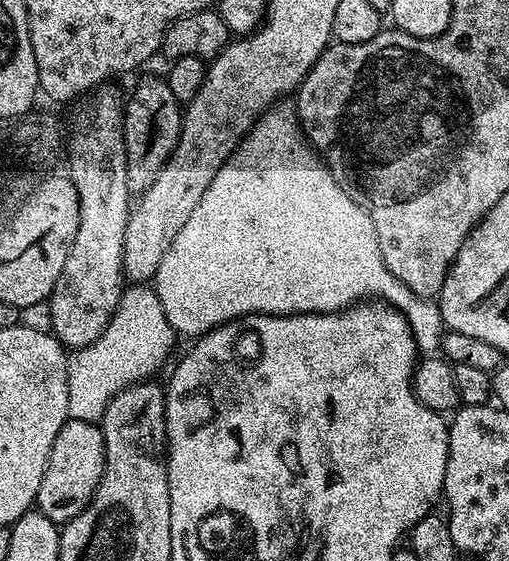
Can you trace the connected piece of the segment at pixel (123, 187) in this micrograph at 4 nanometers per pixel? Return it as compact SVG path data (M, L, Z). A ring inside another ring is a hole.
M104 87L95 94L96 98L88 105L88 110L80 117L76 133L67 138L67 153L75 168L78 191L78 235L74 235L74 247L70 247L70 255L66 255L66 267L62 267L62 275L58 275L58 283L54 283L52 296L47 303L52 316L51 332L65 350L75 351L94 344L107 324L112 321L116 310L120 307L120 299L124 295L126 278L124 275L124 240L126 239L126 223L130 212L130 190L126 171L126 143L124 142L124 105L122 97L114 90Z

